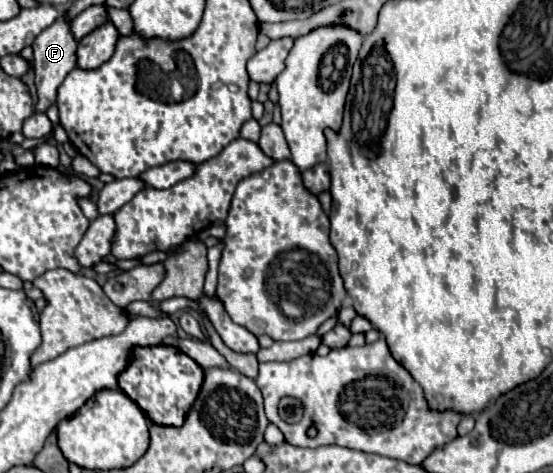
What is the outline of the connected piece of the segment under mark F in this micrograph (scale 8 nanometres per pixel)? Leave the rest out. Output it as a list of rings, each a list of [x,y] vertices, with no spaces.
[[[60,16],[52,26],[48,26],[36,40],[34,40],[34,74],[36,74],[36,88],[38,88],[38,102],[36,112],[46,112],[56,102],[56,92],[62,80],[68,76],[70,70],[76,68],[76,46],[78,42],[70,34],[70,22]]]

